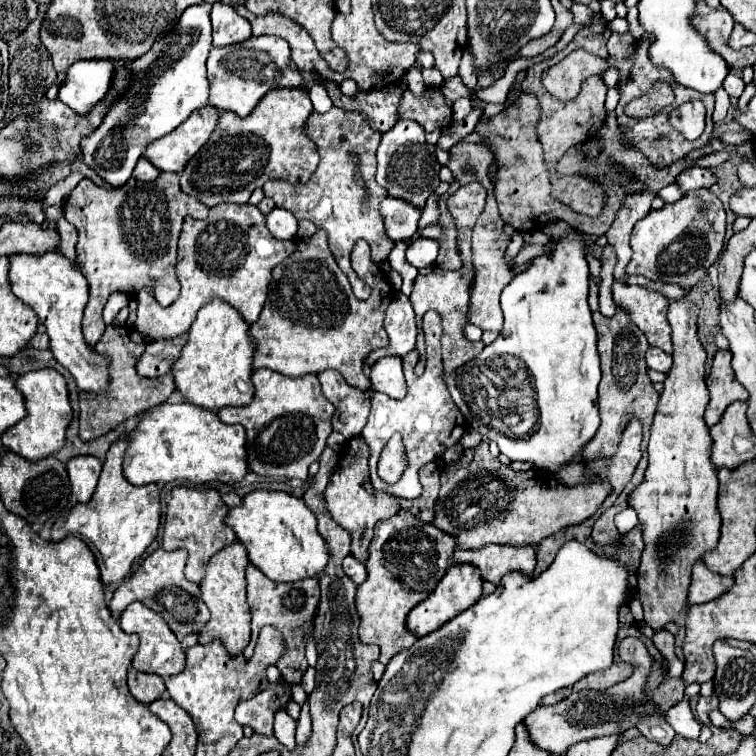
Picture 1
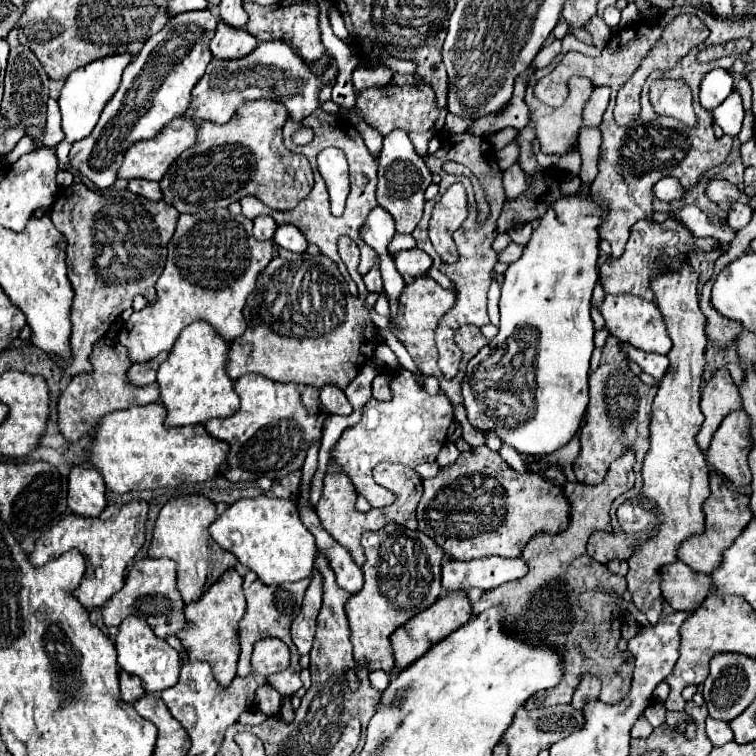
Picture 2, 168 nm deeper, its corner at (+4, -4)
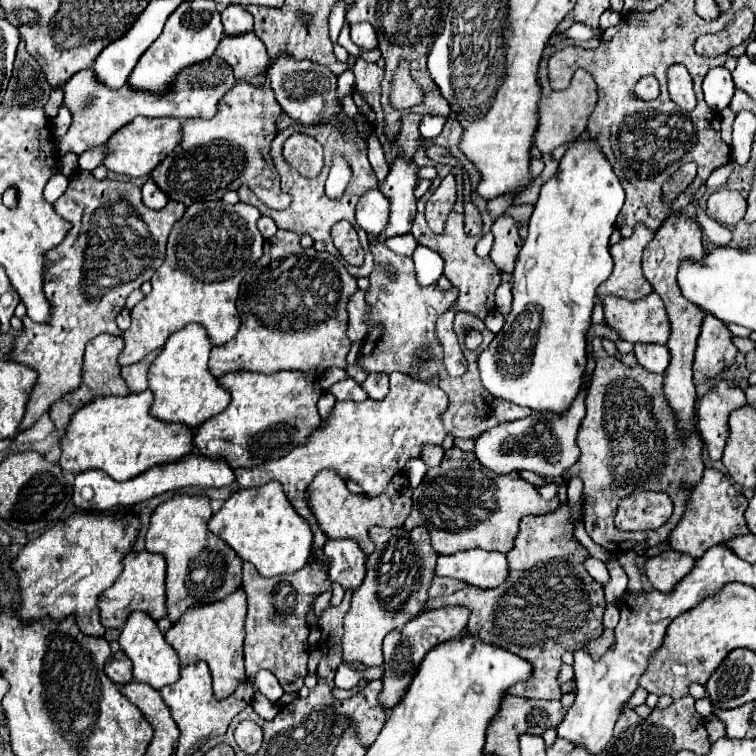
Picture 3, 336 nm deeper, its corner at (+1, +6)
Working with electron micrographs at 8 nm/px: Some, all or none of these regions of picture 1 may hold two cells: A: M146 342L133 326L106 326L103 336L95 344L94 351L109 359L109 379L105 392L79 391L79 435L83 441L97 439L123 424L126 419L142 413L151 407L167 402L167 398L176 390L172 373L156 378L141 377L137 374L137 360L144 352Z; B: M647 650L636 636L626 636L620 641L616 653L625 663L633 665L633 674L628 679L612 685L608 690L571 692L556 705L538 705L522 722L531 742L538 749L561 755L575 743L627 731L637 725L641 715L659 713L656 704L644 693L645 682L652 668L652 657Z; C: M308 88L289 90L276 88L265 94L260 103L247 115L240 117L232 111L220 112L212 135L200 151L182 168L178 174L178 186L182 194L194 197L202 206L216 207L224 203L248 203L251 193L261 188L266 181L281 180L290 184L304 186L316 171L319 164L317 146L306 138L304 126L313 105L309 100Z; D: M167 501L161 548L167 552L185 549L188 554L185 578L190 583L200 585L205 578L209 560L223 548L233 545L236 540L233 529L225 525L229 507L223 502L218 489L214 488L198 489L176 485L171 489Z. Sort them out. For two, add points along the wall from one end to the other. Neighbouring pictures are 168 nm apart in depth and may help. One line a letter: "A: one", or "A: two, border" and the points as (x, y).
A: one
B: one
C: one
D: one

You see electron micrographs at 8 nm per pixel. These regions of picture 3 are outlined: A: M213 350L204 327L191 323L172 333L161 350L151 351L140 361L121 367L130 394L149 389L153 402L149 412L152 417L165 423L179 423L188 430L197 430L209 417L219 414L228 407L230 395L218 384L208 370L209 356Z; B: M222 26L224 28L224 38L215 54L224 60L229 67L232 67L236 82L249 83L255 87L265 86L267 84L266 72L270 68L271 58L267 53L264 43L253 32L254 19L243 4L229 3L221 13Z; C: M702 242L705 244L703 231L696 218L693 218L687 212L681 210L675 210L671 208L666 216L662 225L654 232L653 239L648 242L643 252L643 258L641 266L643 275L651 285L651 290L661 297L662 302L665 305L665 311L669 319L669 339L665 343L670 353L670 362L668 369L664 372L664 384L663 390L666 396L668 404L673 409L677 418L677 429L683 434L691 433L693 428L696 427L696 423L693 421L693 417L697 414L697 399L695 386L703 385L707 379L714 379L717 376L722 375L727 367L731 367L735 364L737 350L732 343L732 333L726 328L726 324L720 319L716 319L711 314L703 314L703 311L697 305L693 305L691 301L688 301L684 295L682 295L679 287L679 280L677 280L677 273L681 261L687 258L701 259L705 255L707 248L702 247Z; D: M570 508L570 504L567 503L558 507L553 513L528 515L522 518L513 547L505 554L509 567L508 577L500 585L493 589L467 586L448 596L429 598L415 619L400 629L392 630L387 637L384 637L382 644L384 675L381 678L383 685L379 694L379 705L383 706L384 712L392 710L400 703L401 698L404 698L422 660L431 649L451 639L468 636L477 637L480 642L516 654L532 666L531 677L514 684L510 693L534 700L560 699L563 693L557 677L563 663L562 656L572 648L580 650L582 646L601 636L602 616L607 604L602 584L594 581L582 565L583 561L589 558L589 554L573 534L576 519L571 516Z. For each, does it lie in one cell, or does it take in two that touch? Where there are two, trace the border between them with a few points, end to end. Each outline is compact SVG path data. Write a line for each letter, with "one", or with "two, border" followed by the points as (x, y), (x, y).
A: two, border (159, 350), (147, 369), (146, 377), (149, 388)
B: two, border (252, 32), (238, 34), (225, 36)
C: two, border (705, 314), (697, 336), (691, 365), (692, 382), (695, 385)
D: two, border (422, 611), (446, 605), (463, 606), (468, 612), (468, 620), (462, 631), (463, 636)

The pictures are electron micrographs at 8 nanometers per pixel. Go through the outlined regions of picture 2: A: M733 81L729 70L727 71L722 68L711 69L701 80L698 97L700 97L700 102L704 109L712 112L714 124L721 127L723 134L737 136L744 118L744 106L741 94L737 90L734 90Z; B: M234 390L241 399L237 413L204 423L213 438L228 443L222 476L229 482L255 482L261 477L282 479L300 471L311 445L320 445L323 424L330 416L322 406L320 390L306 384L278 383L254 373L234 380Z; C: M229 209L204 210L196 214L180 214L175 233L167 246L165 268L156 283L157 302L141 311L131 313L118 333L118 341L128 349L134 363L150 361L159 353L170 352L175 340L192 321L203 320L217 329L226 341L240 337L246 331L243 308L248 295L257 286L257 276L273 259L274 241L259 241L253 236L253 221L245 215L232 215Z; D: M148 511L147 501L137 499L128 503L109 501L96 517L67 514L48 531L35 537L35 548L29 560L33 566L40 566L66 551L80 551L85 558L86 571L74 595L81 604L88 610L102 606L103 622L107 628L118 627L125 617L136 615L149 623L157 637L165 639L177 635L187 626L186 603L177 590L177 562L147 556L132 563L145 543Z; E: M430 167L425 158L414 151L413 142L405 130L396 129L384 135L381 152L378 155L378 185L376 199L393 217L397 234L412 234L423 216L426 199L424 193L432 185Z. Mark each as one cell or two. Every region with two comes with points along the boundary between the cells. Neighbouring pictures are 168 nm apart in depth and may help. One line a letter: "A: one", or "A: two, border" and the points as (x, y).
A: two, border (733, 90), (722, 101), (711, 111)
B: one
C: one
D: two, border (131, 562), (125, 572), (122, 587), (103, 606)
E: one

